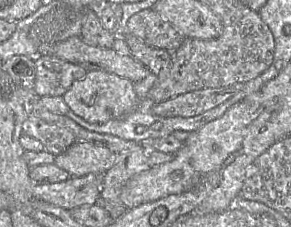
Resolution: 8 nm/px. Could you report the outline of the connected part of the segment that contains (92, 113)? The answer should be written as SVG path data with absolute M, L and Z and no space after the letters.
M102 70L87 71L82 79L71 85L62 98L76 115L94 124L126 116L137 108L140 101L132 81Z

